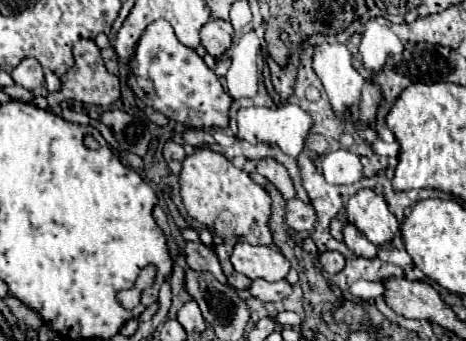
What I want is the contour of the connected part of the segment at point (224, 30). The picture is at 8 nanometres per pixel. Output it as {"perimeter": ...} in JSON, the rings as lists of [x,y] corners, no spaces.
{"perimeter":[[[209,20],[201,28],[201,44],[213,58],[219,58],[231,46],[231,38],[233,26],[225,20]]]}

